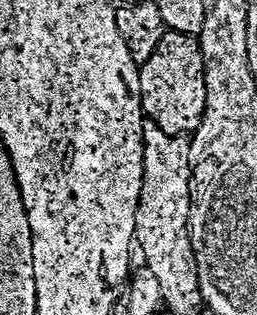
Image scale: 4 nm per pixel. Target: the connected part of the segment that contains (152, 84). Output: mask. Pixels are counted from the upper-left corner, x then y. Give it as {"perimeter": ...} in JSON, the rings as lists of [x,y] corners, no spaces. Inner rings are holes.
{"perimeter":[[[164,31],[157,50],[149,54],[144,64],[138,65],[137,72],[137,104],[143,107],[144,114],[167,136],[194,132],[203,113],[203,63],[198,39],[183,32]]]}

